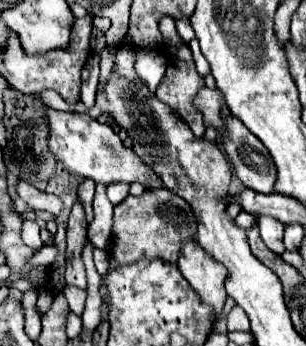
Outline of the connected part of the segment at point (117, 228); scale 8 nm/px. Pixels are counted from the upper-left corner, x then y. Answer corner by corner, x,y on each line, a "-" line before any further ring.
145,190
139,198
127,196
121,204
115,206
113,228
111,228
111,244
109,244
109,270
107,270
107,274
103,274
103,282
101,282
103,302
109,304
109,292
107,292
107,284
105,284
109,272
117,270
119,266
127,266
127,264
135,264
139,260
151,260
151,258
161,258
165,262
177,264
181,244
187,240
195,240
195,234
197,234
197,218
195,218
191,206
181,196
177,196
169,190

